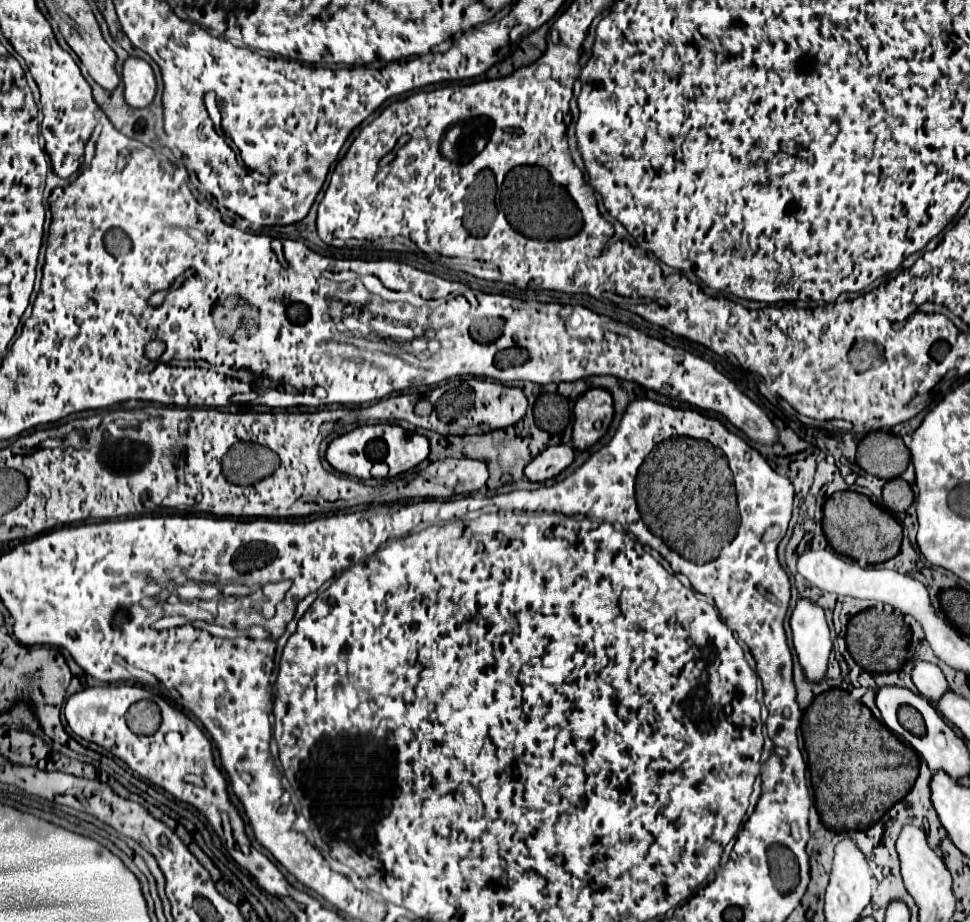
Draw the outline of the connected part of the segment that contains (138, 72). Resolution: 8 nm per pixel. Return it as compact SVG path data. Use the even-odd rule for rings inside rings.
M128 58L124 62L124 96L132 108L146 108L156 96L156 78L152 66L142 58Z

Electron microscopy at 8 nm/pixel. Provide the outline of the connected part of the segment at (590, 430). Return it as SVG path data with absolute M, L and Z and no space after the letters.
M590 388L574 406L574 432L572 446L586 450L594 446L606 432L614 416L612 394L604 388Z

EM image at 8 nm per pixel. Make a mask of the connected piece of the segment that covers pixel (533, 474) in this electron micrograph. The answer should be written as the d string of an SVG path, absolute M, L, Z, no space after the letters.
M560 444L560 446L550 446L542 454L538 454L524 470L526 478L530 482L544 482L554 476L558 476L564 468L568 468L574 460L574 448Z

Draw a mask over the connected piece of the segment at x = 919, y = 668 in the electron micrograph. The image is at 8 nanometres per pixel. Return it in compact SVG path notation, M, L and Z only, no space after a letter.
M922 660L916 662L916 666L912 668L912 680L920 696L932 704L938 704L938 700L950 690L940 668L930 662L922 662Z

